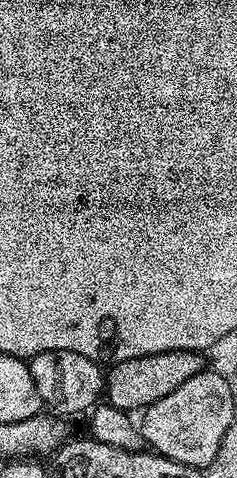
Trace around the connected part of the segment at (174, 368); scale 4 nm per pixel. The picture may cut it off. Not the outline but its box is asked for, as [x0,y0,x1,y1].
[103,352,205,412]

